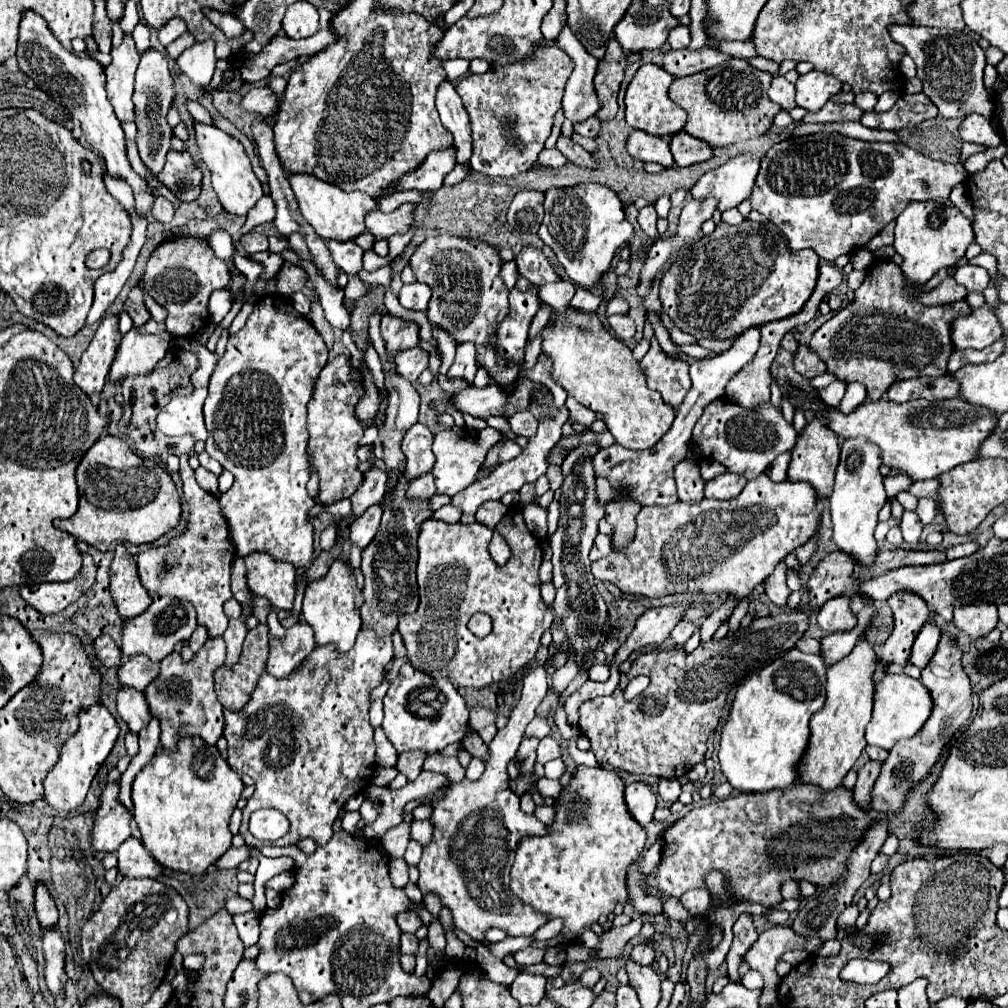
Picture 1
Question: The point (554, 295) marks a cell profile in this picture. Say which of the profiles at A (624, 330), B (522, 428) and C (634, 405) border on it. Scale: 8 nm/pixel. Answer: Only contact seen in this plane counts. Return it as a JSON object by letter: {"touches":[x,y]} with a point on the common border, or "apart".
{"A":"apart","B":"apart","C":{"touches":[561,315]}}

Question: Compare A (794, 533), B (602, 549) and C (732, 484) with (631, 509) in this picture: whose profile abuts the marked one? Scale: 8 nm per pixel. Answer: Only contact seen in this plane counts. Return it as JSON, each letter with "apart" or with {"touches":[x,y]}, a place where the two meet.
{"A":{"touches":[634,531]},"B":{"touches":[612,543]},"C":"apart"}

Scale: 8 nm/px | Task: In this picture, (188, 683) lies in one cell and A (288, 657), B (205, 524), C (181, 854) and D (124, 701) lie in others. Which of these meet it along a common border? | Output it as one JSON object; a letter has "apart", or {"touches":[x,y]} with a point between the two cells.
{"A":"apart","B":{"touches":[215,637]},"C":{"touches":[187,737]},"D":{"touches":[147,703]}}

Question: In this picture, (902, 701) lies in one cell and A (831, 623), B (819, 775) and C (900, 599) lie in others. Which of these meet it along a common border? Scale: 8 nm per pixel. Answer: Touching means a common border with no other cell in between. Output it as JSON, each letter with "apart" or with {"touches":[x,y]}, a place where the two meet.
{"A":"apart","B":{"touches":[871,712]},"C":{"touches":[892,671]}}

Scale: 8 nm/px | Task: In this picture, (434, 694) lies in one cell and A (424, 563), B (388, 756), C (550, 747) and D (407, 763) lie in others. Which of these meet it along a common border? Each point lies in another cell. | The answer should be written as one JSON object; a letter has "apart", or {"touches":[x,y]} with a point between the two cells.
{"A":{"touches":[432,675]},"B":{"touches":[389,740]},"C":"apart","D":{"touches":[412,752]}}

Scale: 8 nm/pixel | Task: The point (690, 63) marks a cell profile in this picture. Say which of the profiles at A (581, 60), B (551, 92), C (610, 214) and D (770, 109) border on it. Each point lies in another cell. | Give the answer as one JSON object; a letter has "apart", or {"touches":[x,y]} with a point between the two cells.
{"A":"apart","B":"apart","C":"apart","D":{"touches":[702,70]}}

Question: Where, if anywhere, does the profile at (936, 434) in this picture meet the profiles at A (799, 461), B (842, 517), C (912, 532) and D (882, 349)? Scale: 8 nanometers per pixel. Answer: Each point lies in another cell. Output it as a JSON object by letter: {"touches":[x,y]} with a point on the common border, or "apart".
{"A":{"touches":[826,424]},"B":{"touches":[869,443]},"C":"apart","D":{"touches":[875,400]}}

